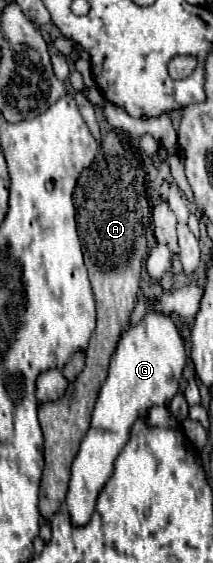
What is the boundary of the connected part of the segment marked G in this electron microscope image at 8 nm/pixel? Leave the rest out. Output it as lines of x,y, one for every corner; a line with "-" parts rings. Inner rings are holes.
148,311
142,321
146,323
138,323
122,335
118,349
112,355
108,377
102,383
92,415
92,427
82,439
80,451
72,463
66,509
74,527
82,527
92,519
96,497
114,469
118,451
122,451
130,437
132,423
150,407
168,405
178,391
178,381
186,365
186,351
174,317

